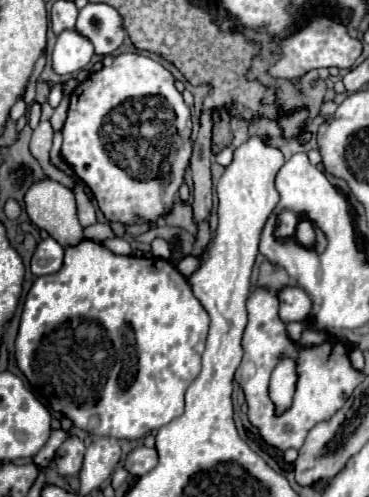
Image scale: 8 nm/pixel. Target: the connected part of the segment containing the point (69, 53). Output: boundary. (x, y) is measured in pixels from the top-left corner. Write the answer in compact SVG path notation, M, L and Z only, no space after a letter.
M65 30L57 36L53 50L53 70L63 76L75 76L89 68L93 60L93 46L75 30Z

